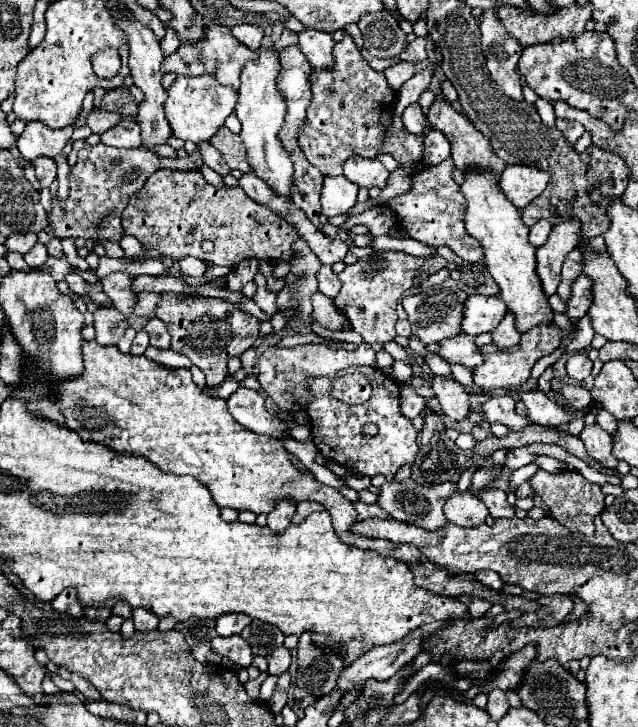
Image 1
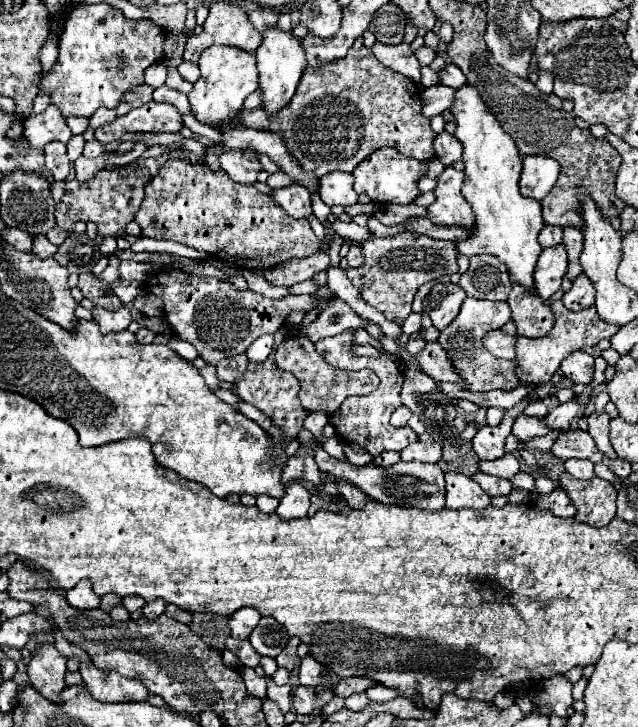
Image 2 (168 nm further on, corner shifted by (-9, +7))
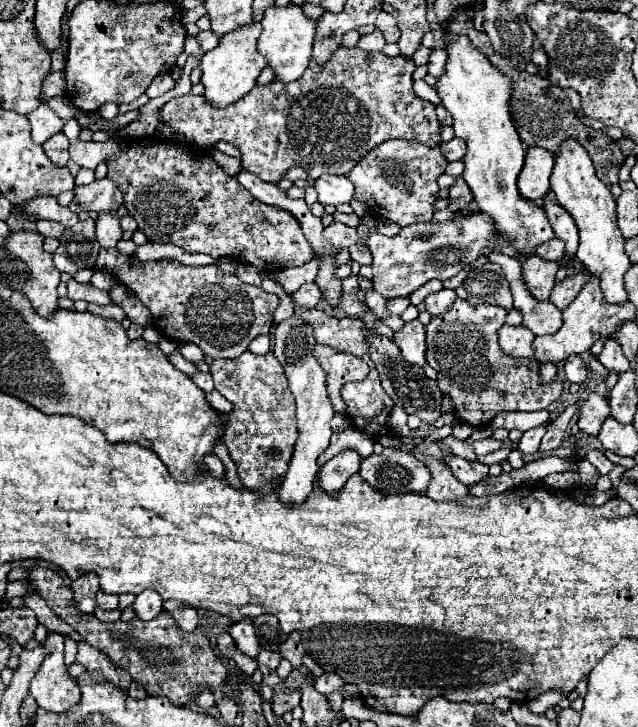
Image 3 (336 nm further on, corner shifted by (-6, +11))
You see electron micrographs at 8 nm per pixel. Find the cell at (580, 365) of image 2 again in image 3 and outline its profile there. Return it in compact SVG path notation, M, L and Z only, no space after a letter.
M570 356L566 362L564 362L564 372L566 372L566 378L574 384L582 384L586 378L588 378L588 364L580 358L580 356Z

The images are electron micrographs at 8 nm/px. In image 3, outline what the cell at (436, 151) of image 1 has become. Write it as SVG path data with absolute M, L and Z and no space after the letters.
M454 138L454 140L450 140L450 142L442 142L442 144L440 144L440 150L442 150L442 154L444 154L444 158L446 158L448 162L454 162L454 160L462 160L462 158L464 158L466 144L464 144L464 140Z

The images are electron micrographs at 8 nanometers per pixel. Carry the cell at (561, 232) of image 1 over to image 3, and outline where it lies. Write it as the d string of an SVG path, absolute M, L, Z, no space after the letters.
M528 256L522 262L522 280L536 300L548 300L560 264L550 264L540 256Z

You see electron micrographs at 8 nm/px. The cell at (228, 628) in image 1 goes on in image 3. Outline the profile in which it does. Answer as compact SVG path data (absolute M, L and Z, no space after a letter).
M242 620L242 622L234 624L230 628L230 636L234 638L234 642L236 642L236 646L238 646L240 652L244 652L246 656L252 656L252 658L258 656L260 644L258 644L258 638L254 634L252 620Z

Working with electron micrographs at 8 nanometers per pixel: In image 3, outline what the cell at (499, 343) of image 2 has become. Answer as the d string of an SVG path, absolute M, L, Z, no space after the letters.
M504 324L498 330L500 336L500 348L508 354L508 356L522 356L522 358L534 358L532 352L532 342L534 342L534 334L526 328L526 326L508 326Z

